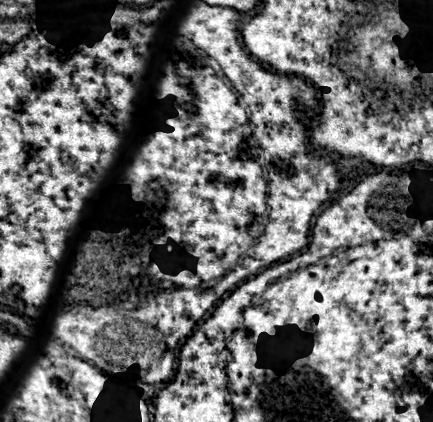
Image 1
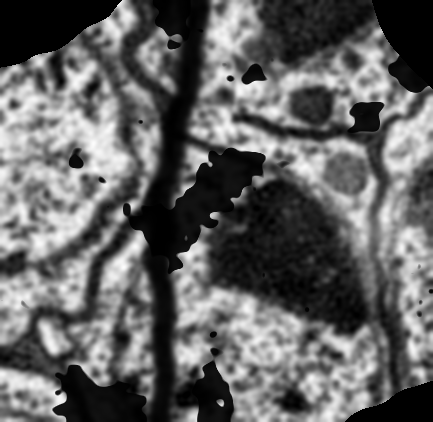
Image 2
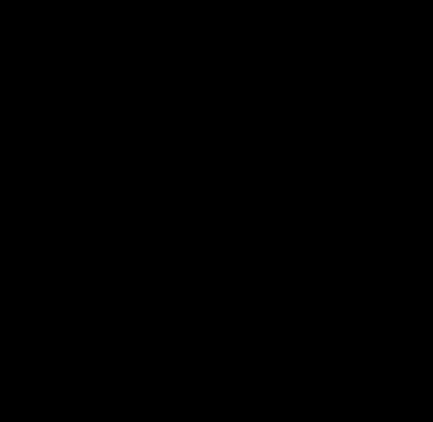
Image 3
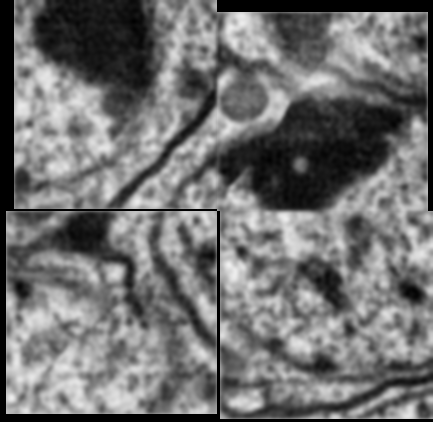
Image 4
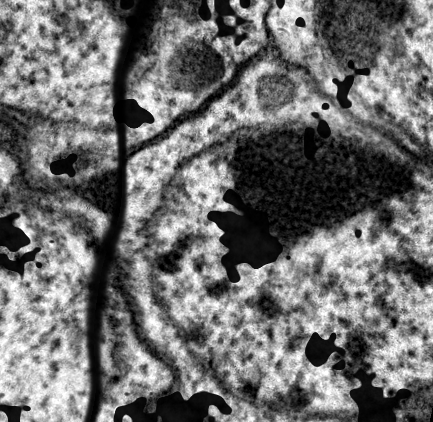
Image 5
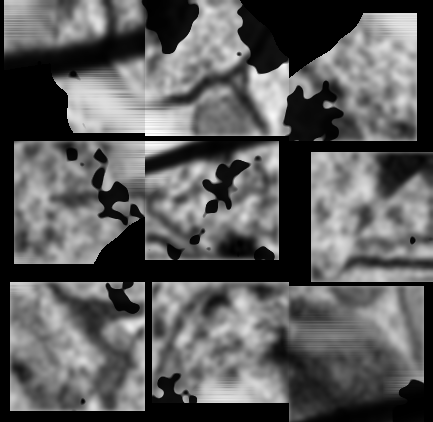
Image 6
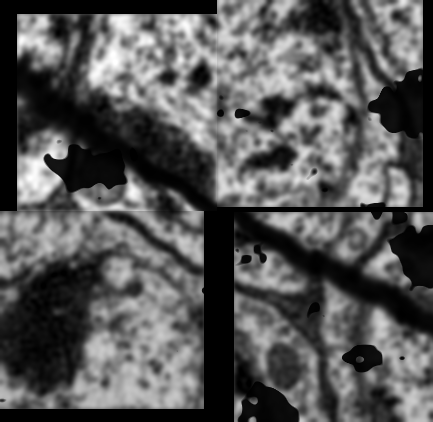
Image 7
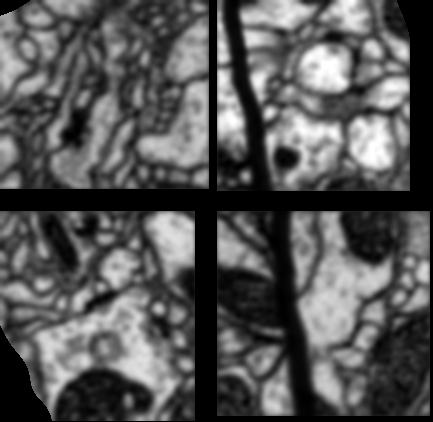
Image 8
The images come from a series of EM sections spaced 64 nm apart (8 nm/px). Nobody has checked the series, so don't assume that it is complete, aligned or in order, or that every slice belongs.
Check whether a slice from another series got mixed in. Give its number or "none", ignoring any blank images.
8

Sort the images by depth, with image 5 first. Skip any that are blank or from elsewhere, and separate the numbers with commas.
5, 2, 4, 7, 6, 1

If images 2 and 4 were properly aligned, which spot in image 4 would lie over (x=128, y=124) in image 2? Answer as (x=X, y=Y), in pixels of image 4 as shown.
(x=65, y=275)

